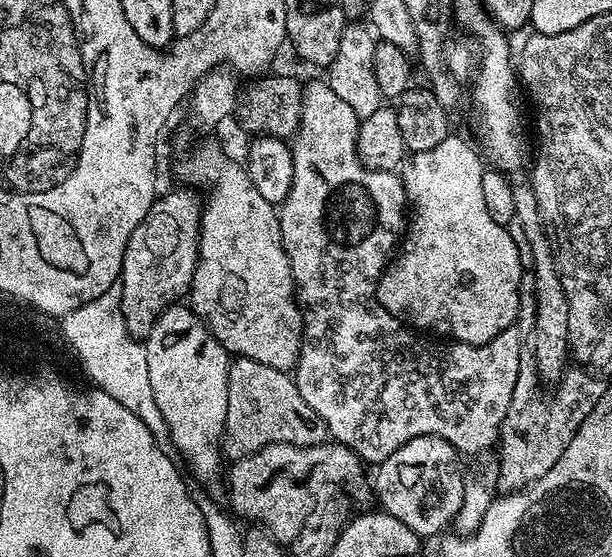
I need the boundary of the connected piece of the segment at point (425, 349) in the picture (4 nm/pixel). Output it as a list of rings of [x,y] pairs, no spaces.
[[[326,81],[320,83],[303,84],[302,113],[300,114],[300,129],[291,140],[292,160],[294,161],[294,179],[290,185],[290,193],[279,204],[280,232],[284,242],[284,252],[292,266],[292,279],[296,283],[296,301],[300,305],[300,312],[304,318],[304,336],[300,342],[300,356],[294,368],[294,378],[298,385],[298,393],[306,400],[306,405],[318,413],[318,417],[326,425],[329,436],[335,442],[346,445],[358,458],[368,465],[378,465],[394,453],[394,449],[402,449],[406,441],[414,441],[414,437],[437,435],[450,445],[461,456],[476,455],[487,447],[495,448],[500,437],[500,426],[506,417],[506,409],[510,409],[510,397],[514,397],[514,381],[518,381],[518,365],[520,364],[519,326],[508,327],[498,337],[482,345],[457,343],[455,341],[433,341],[428,337],[421,337],[415,330],[409,329],[400,320],[395,319],[378,301],[376,292],[381,275],[385,274],[390,262],[390,256],[397,250],[398,240],[406,227],[406,200],[404,197],[404,182],[396,171],[375,171],[366,169],[356,152],[356,138],[360,128],[360,118],[341,101],[338,93],[330,89]]]

